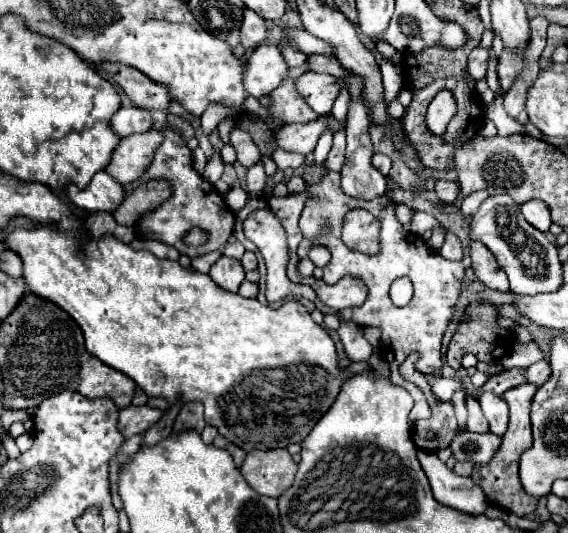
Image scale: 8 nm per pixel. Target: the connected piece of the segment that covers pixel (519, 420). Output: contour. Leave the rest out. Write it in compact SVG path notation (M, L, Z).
M524 383L524 385L518 385L518 387L512 387L508 389L502 397L506 399L508 407L510 407L510 425L508 425L508 431L504 433L502 437L502 445L500 449L496 451L496 455L492 457L490 463L486 465L480 465L476 467L474 471L474 481L476 485L480 485L480 489L484 489L486 497L488 497L488 503L498 507L498 509L506 509L518 517L526 517L530 513L536 511L538 507L538 499L528 495L524 489L520 489L520 477L518 477L518 461L520 461L520 455L532 445L532 429L530 429L530 405L532 405L532 397L536 393L536 385L532 383Z

